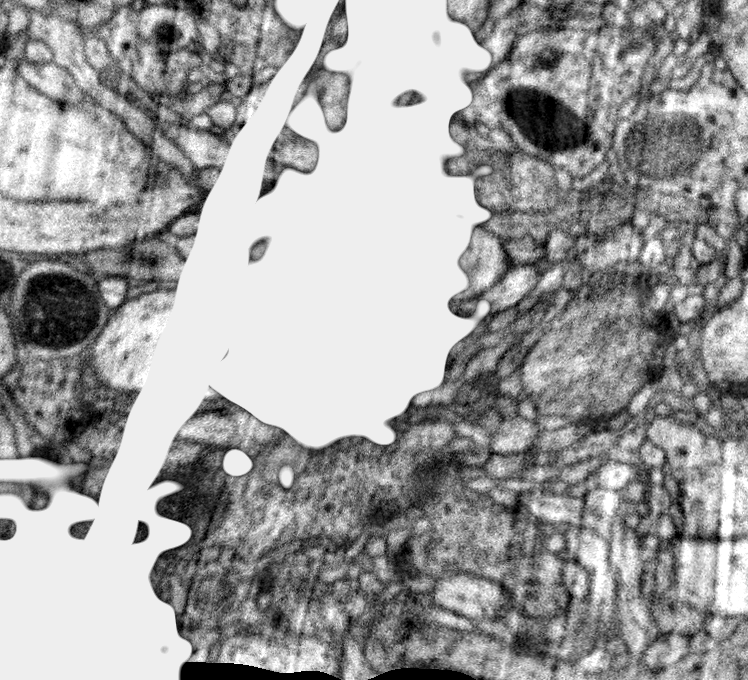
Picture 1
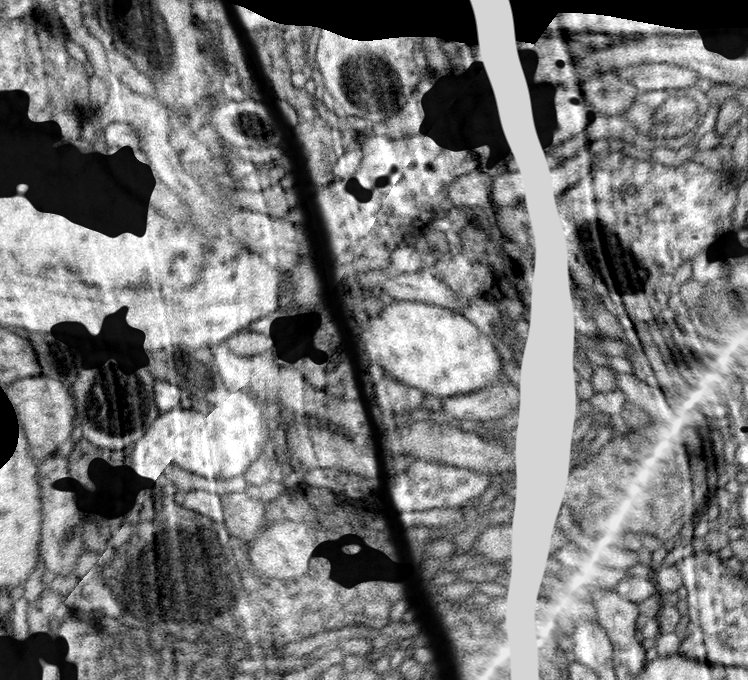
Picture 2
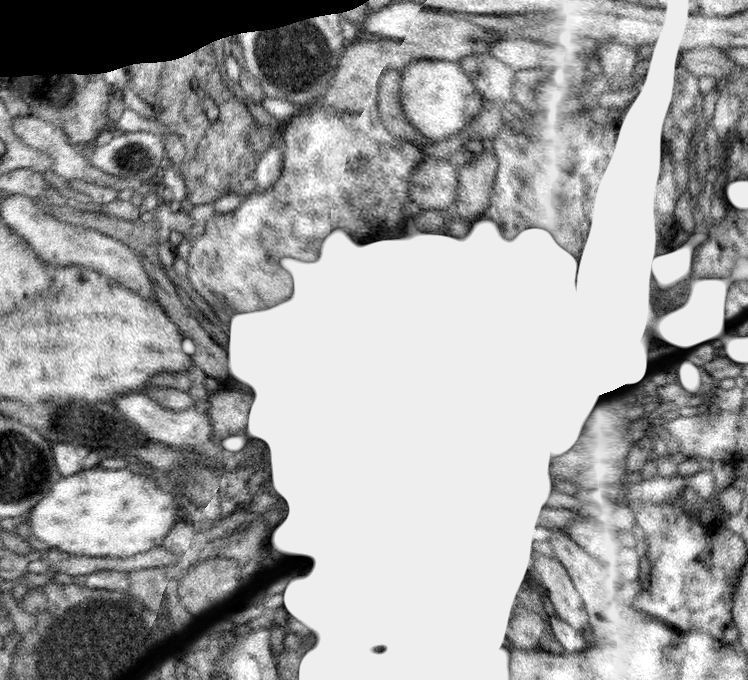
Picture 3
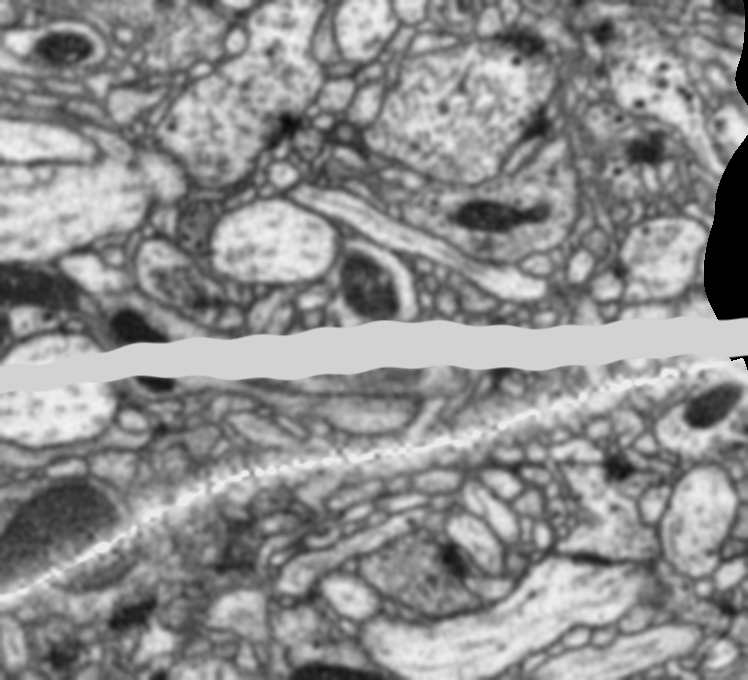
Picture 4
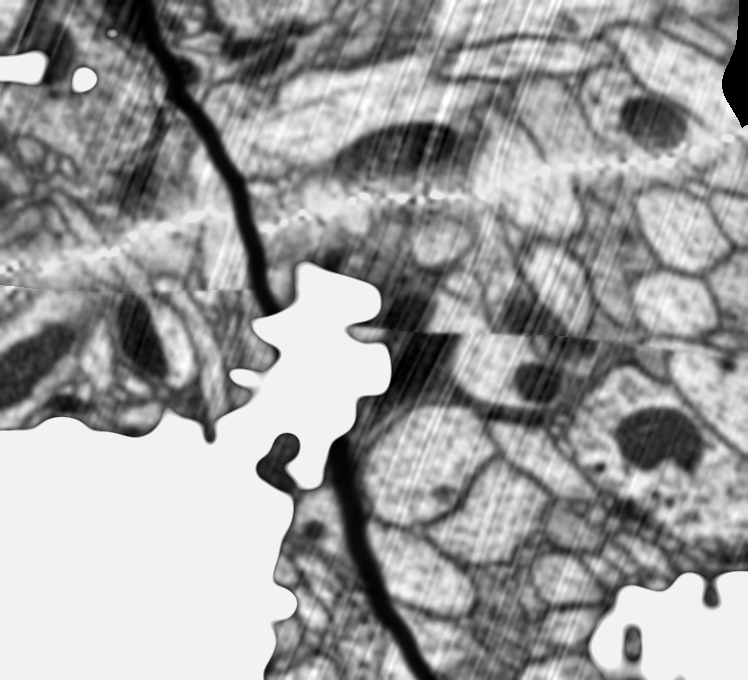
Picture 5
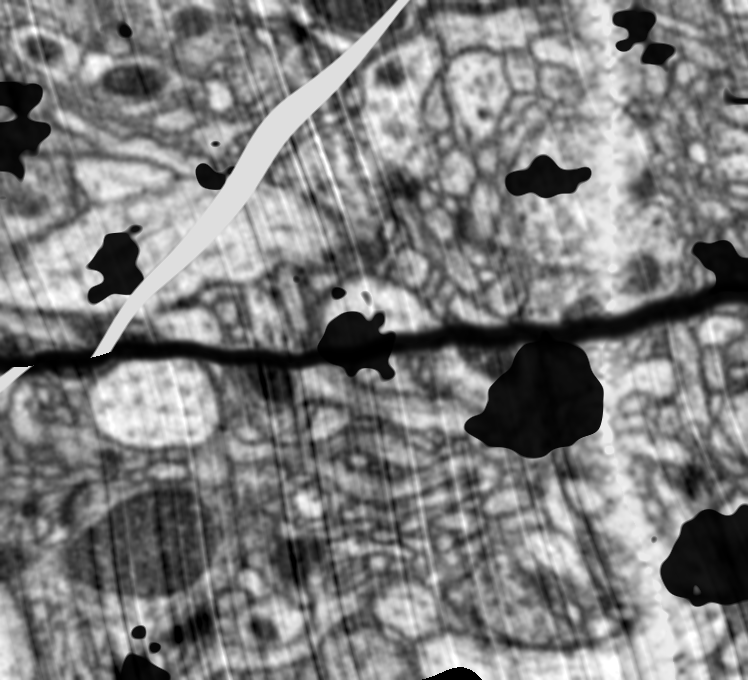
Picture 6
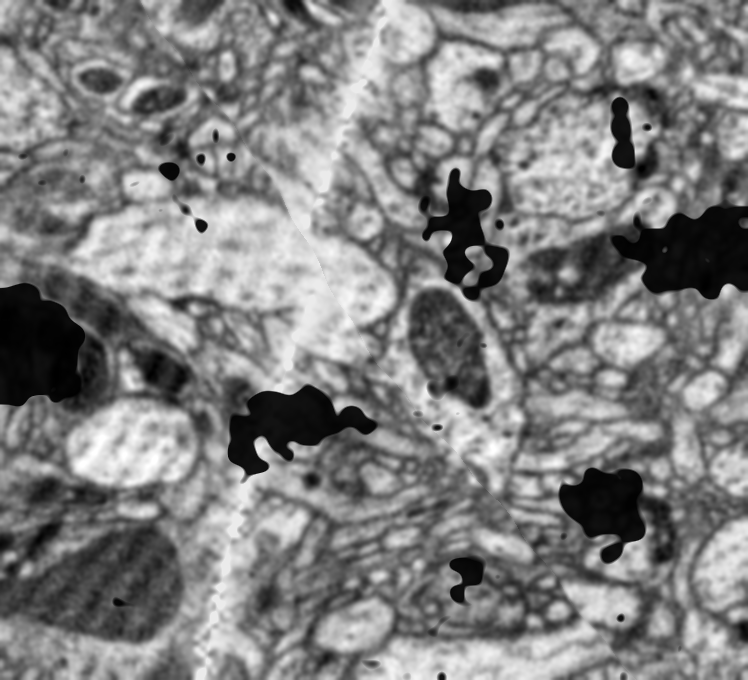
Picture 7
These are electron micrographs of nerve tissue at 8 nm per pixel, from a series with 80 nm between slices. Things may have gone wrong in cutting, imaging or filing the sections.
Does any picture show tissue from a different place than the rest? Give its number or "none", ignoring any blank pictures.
5

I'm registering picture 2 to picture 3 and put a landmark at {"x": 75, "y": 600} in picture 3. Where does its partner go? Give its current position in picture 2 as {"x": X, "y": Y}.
{"x": 168, "y": 515}

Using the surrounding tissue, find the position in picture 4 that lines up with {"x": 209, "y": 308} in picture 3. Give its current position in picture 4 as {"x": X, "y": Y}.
{"x": 169, "y": 161}

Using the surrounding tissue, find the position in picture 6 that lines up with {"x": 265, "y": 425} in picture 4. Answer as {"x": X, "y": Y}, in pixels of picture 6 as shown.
{"x": 376, "y": 436}

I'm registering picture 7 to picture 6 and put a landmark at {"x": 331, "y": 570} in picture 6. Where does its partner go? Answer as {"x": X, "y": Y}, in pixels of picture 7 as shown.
{"x": 299, "y": 608}

